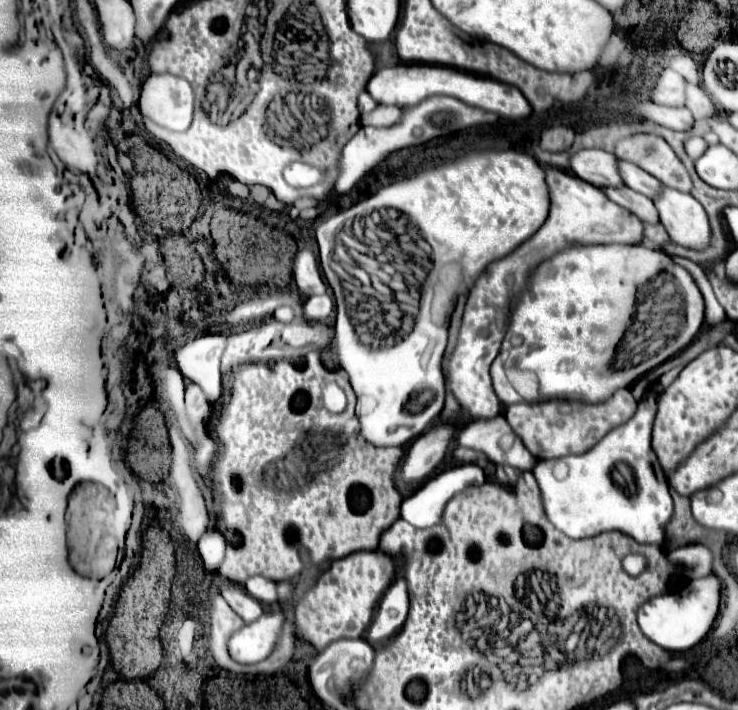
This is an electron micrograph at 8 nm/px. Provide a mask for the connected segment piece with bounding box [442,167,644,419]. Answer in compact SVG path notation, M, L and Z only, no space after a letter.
M546 167L544 171L550 189L548 219L516 251L490 263L482 271L482 275L478 277L478 285L474 283L474 287L470 289L456 345L452 353L442 357L442 375L446 381L446 391L454 395L462 411L466 411L472 419L494 419L500 415L502 405L492 387L490 365L500 351L510 307L518 299L518 289L522 289L522 281L526 281L530 269L534 269L534 265L540 265L542 259L554 255L558 249L566 249L570 245L640 243L644 237L642 221L634 213L604 197L598 187L554 167Z

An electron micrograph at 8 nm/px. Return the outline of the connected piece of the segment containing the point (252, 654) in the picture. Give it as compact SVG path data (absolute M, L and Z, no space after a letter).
M264 613L254 623L234 631L228 639L230 657L238 663L258 663L266 659L276 645L282 623L282 613Z

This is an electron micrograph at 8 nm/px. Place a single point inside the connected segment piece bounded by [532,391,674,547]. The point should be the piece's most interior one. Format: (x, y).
(577, 496)

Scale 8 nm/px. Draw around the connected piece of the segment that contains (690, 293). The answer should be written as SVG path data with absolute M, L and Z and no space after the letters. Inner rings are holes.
M680 267L680 285L682 285L682 309L686 309L686 321L682 321L682 333L678 333L678 341L662 349L662 357L658 357L658 365L674 357L676 353L680 353L686 345L690 345L702 327L704 299L692 275L684 267Z

